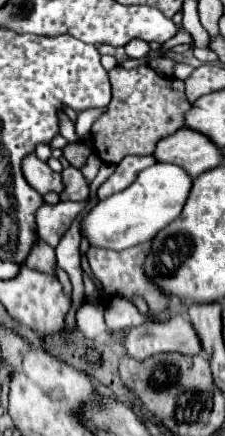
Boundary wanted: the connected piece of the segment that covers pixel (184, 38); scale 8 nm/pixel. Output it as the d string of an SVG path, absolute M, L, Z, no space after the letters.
M179 29L175 37L162 44L161 51L169 51L174 46L180 44L193 45L193 38L191 37L189 32L185 31L185 29Z

